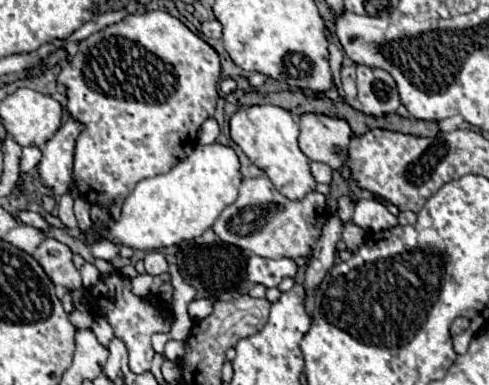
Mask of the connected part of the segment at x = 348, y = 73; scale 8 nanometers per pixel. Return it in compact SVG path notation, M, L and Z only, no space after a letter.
M348 65L340 69L340 81L348 103L354 103L356 99L356 65Z

